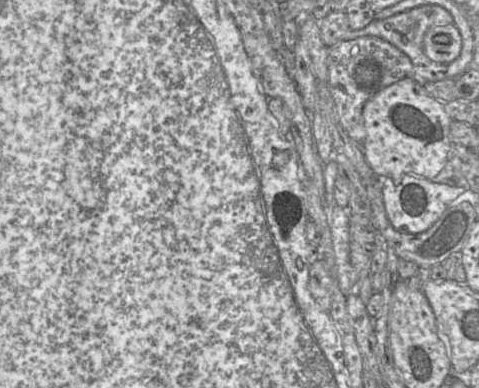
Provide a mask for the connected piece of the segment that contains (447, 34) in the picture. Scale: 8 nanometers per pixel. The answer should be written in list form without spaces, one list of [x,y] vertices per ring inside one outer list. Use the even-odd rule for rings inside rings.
[[[454,24],[430,28],[423,40],[426,56],[437,63],[450,63],[461,52],[462,38]]]

